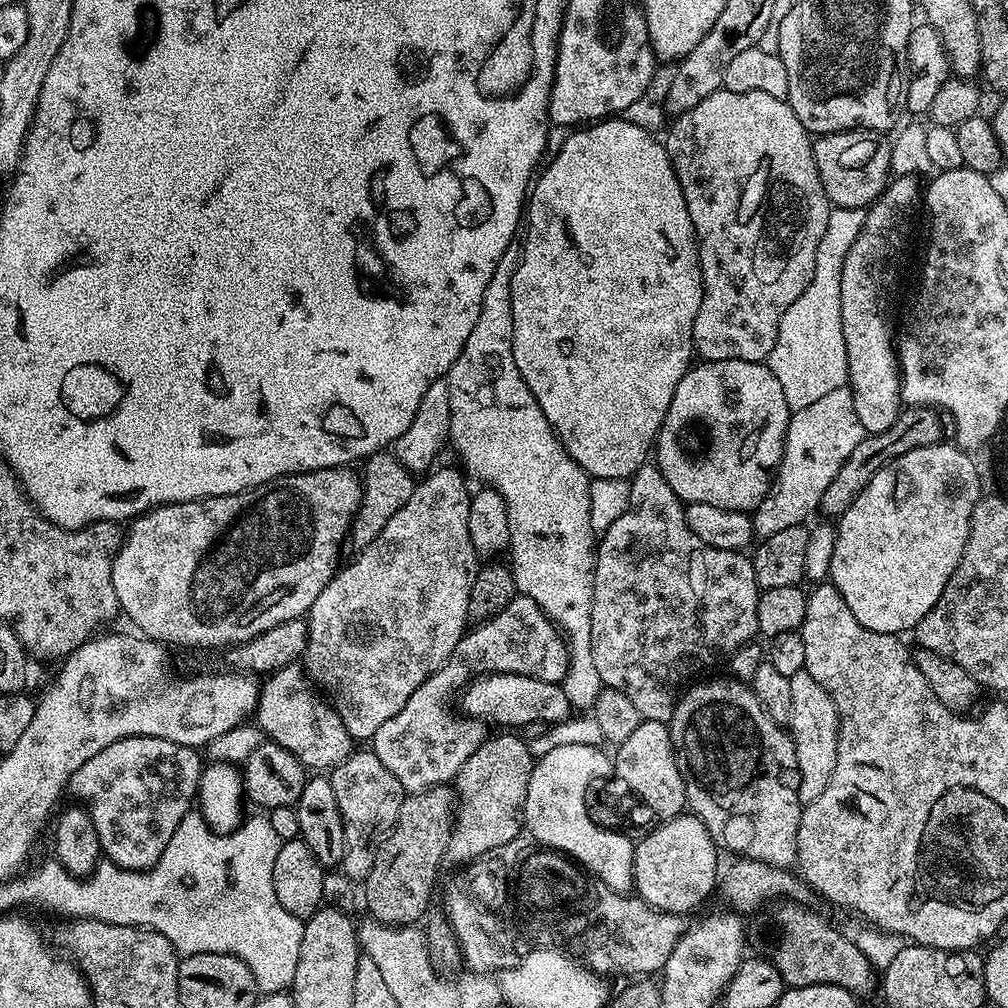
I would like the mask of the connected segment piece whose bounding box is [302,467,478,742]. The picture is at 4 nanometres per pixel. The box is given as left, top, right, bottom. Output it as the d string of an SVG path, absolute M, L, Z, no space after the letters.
M438 468L431 474L425 475L423 477L425 480L421 479L417 483L414 494L410 494L410 502L406 502L406 506L402 506L402 510L398 510L398 514L394 514L394 518L390 518L390 522L386 522L386 526L382 526L382 534L378 534L378 538L374 538L374 542L359 549L355 553L356 557L337 571L330 583L322 590L322 594L318 594L318 598L314 598L314 606L306 617L308 645L302 657L302 667L313 685L327 697L332 707L336 709L342 718L342 726L346 726L346 730L356 742L360 742L360 740L371 741L378 726L382 726L382 722L394 718L394 714L398 714L398 710L402 710L402 706L406 706L410 694L414 694L414 690L418 690L418 686L422 686L422 682L430 679L447 662L450 654L463 638L466 625L469 623L470 590L474 586L478 567L478 553L474 542L470 542L470 502L472 497L470 487L468 488L469 481L459 471L456 473L452 468Z

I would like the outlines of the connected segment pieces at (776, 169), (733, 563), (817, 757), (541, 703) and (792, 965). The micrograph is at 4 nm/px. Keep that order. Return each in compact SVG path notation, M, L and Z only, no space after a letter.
M723 90L715 92L710 94L710 98L702 98L698 106L675 117L671 124L667 129L668 140L666 139L668 157L676 171L678 182L682 186L690 222L696 231L696 243L700 250L700 273L704 283L702 306L698 306L698 318L694 318L692 331L692 347L695 355L704 362L709 360L767 361L770 350L774 350L774 338L778 338L778 322L782 322L782 314L790 310L790 305L797 300L798 294L802 294L802 290L810 286L810 278L814 278L814 254L818 254L818 241L822 239L822 234L826 231L826 218L830 218L832 213L828 195L822 186L822 178L818 174L818 166L814 162L813 137L802 126L802 122L798 122L798 114L794 114L787 100L770 98L770 94L761 92Z
M646 462L630 477L629 506L626 507L626 512L613 525L602 532L596 546L594 602L592 603L594 670L598 670L598 678L603 687L620 690L622 694L626 694L626 698L630 698L630 702L638 710L641 720L668 722L676 708L678 693L685 687L684 680L689 679L688 681L691 681L693 678L704 674L699 674L699 672L704 672L707 668L722 663L723 660L725 663L739 648L749 643L757 635L758 602L762 590L756 585L751 559L743 551L731 552L730 550L718 550L714 546L706 546L706 542L702 542L702 538L698 538L698 534L694 534L694 530L690 530L690 526L684 517L684 510L685 505L676 492L670 490L670 486L666 482L666 478L662 478L659 468L656 467L655 463Z
M802 671L790 676L791 709L790 722L787 727L794 742L794 754L798 758L798 774L800 775L801 805L812 804L822 790L826 790L826 782L830 782L830 774L834 774L836 755L838 754L838 730L840 719L834 706L834 698L810 678L808 672Z
M494 672L473 679L463 689L458 708L465 717L488 726L492 726L492 723L501 724L499 727L504 730L518 730L526 726L526 722L547 722L549 726L556 726L574 712L572 705L565 700L560 684L548 684L533 676L505 672Z
M787 898L769 903L755 917L755 951L768 960L774 970L778 970L778 974L782 974L788 988L833 984L842 986L857 998L865 998L875 988L877 991L877 969L873 968L870 958L866 958L866 954L858 950L855 939L851 935L843 936L838 929L831 928L818 913L811 912L804 906L803 903Z

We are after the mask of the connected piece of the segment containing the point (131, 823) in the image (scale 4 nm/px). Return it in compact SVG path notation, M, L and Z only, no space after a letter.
M127 736L106 746L90 762L82 762L68 779L70 797L77 796L98 830L101 853L119 868L145 872L170 846L174 830L193 811L200 786L201 753L162 738Z

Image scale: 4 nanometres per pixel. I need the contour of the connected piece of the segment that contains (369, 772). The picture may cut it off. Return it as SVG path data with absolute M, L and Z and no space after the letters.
M371 750L353 751L337 768L331 769L334 798L338 798L338 810L342 814L342 826L346 834L346 850L342 872L352 881L363 882L374 870L376 851L384 837L392 831L398 818L398 810L405 798L404 787Z

